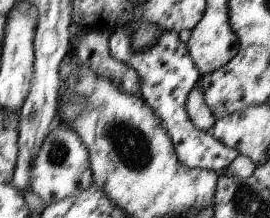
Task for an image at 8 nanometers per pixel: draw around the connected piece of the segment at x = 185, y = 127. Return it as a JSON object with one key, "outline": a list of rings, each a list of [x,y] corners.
{"outline":[[[117,26],[111,33],[109,54],[118,62],[130,66],[138,74],[140,93],[172,140],[179,163],[187,168],[216,172],[224,172],[230,167],[239,153],[218,141],[210,131],[198,129],[185,110],[186,98],[201,77],[189,56],[187,44],[181,41],[178,33],[164,31],[155,46],[146,52],[136,53],[132,51],[129,33],[124,27]]]}

